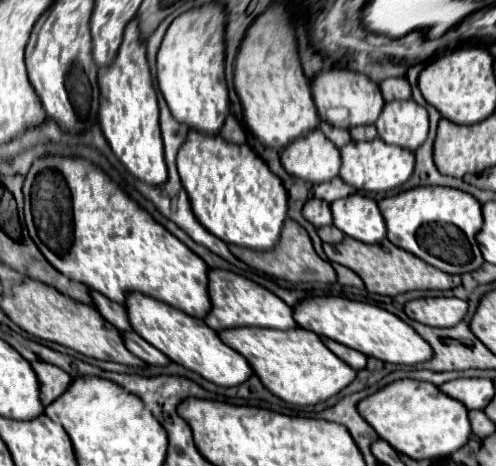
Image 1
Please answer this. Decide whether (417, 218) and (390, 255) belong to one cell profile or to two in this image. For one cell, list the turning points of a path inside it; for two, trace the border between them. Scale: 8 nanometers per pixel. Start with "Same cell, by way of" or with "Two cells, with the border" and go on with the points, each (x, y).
Two cells, with the border (387, 239), (394, 246), (406, 252), (411, 252), (414, 256), (430, 264), (430, 266), (439, 268), (442, 272), (452, 275)

